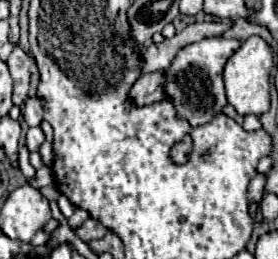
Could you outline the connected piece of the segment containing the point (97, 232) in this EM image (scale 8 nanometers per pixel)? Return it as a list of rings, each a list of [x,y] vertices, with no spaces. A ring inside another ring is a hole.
[[[87,219],[75,233],[77,233],[79,239],[91,241],[91,239],[101,239],[101,237],[105,237],[105,235],[109,233],[109,229],[107,229],[105,225],[101,225],[101,223],[97,223],[95,219]]]

